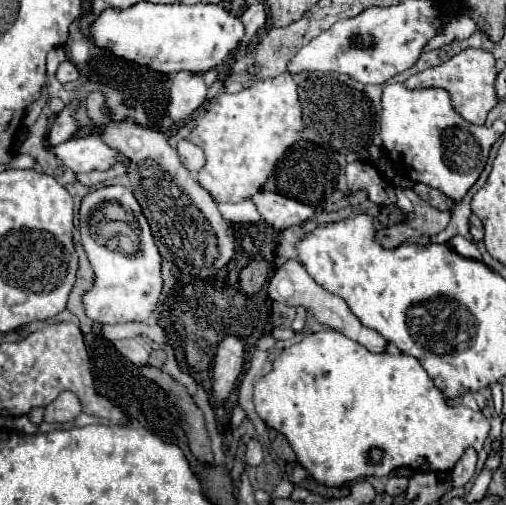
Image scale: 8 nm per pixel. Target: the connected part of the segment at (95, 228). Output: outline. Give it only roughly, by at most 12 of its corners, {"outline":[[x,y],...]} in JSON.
{"outline":[[88,193],[86,315],[146,321],[162,259],[134,193]]}

